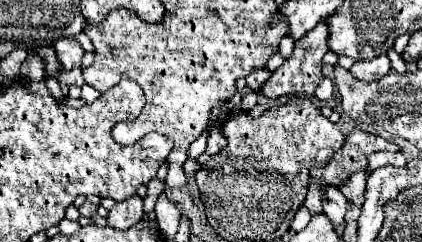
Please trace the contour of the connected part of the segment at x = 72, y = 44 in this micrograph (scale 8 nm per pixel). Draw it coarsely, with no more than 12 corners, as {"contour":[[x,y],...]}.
{"contour":[[74,37],[54,43],[64,73],[82,65],[84,49]]}

